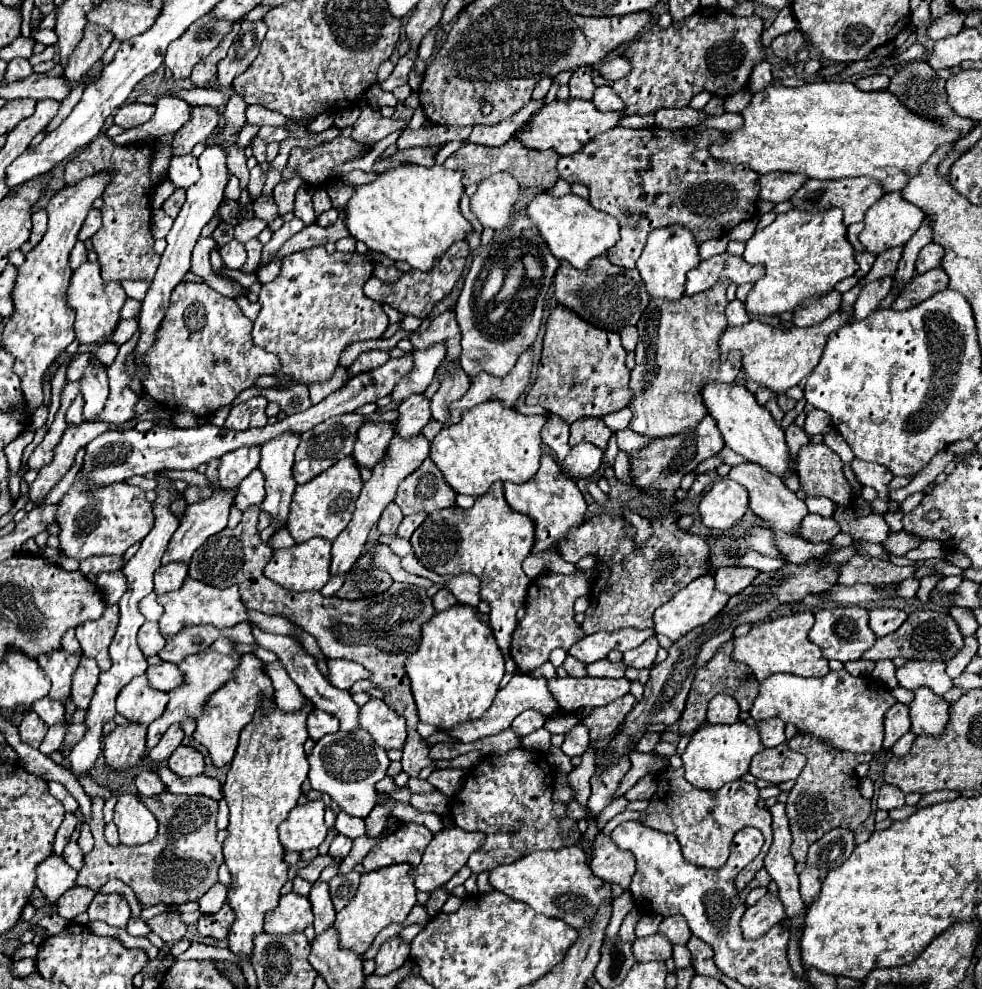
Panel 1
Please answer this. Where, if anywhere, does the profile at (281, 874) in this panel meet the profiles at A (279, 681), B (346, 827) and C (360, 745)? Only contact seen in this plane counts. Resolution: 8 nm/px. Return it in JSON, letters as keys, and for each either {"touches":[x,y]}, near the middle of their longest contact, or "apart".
{"A":{"touches":[289,711]},"B":"apart","C":{"touches":[308,766]}}

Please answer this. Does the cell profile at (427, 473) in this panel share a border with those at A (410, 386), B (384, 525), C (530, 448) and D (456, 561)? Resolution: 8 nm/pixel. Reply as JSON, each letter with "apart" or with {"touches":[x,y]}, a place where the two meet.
{"A":"apart","B":{"touches":[399,507]},"C":{"touches":[441,476]},"D":{"touches":[440,509]}}

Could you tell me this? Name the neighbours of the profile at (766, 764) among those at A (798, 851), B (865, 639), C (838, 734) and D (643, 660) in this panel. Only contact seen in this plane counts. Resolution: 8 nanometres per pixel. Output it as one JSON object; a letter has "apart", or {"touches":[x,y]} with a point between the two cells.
{"A":{"touches":[801,753]},"B":"apart","C":"apart","D":"apart"}

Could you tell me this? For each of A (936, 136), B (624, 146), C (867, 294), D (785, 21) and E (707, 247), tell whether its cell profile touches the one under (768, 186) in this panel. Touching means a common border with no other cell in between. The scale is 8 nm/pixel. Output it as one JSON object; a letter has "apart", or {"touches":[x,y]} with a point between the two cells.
{"A":{"touches":[787,171]},"B":{"touches":[759,186]},"C":"apart","D":"apart","E":"apart"}

